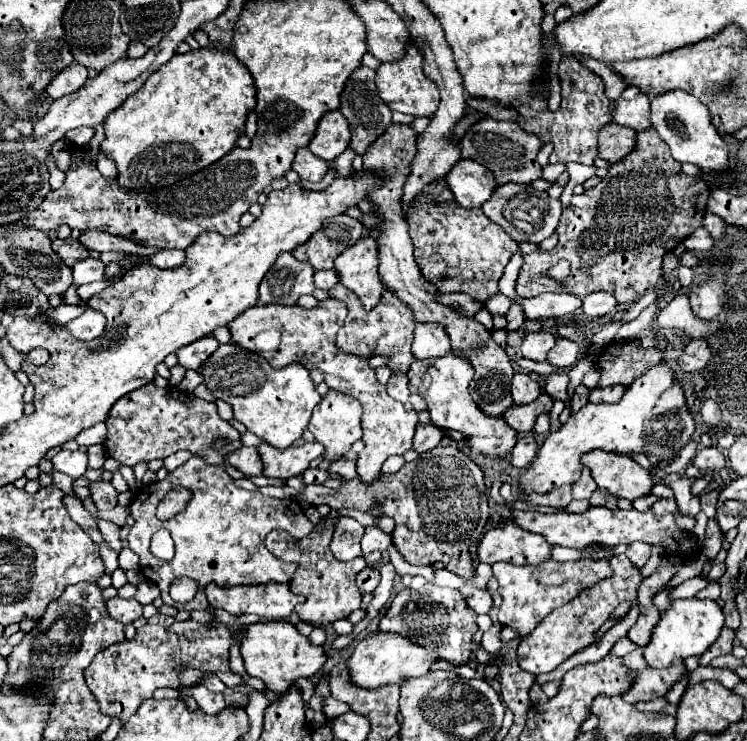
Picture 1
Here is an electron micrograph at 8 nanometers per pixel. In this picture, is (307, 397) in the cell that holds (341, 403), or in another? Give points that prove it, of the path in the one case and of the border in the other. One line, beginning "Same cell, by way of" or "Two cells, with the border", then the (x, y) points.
Two cells, with the border (308, 429), (309, 420), (311, 419), (313, 410), (315, 409), (315, 406), (318, 406), (320, 404), (322, 397)

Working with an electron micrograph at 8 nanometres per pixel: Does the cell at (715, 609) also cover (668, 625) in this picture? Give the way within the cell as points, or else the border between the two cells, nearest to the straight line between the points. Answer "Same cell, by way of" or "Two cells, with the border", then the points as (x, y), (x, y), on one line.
Same cell, by way of (682, 612)

